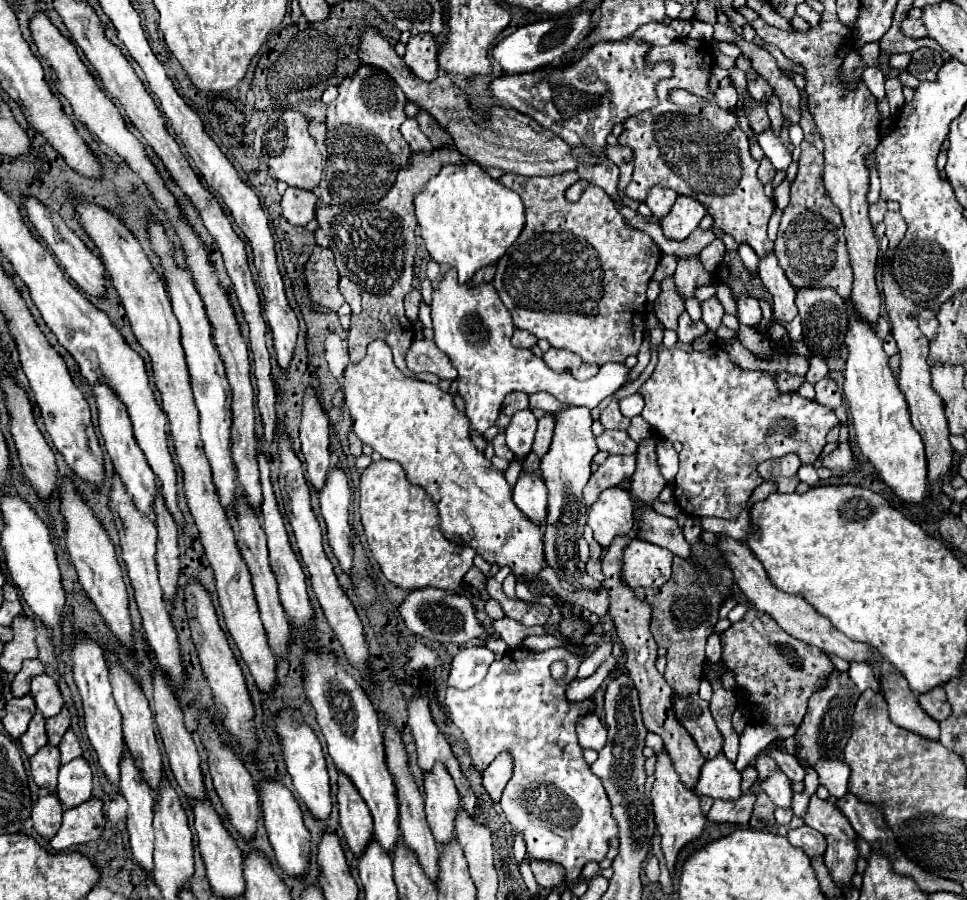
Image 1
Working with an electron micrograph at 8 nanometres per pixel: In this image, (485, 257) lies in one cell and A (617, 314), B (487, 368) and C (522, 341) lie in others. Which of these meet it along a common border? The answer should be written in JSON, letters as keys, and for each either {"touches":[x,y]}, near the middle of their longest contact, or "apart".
{"A":{"touches":[524,216]},"B":{"touches":[457,276]},"C":"apart"}

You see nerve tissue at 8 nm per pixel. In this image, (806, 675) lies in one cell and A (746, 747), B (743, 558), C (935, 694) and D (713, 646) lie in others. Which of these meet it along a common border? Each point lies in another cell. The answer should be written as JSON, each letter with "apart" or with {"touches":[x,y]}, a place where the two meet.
{"A":{"touches":[779,725]},"B":{"touches":[782,628]},"C":"apart","D":{"touches":[720,646]}}

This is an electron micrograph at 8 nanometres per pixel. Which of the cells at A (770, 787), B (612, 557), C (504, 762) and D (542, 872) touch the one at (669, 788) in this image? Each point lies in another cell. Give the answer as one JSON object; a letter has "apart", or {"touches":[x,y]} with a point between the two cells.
{"A":"apart","B":{"touches":[676,773]},"C":"apart","D":"apart"}

